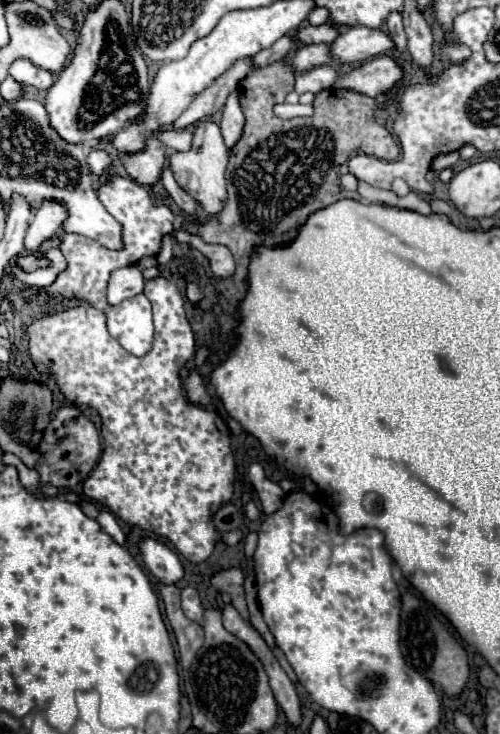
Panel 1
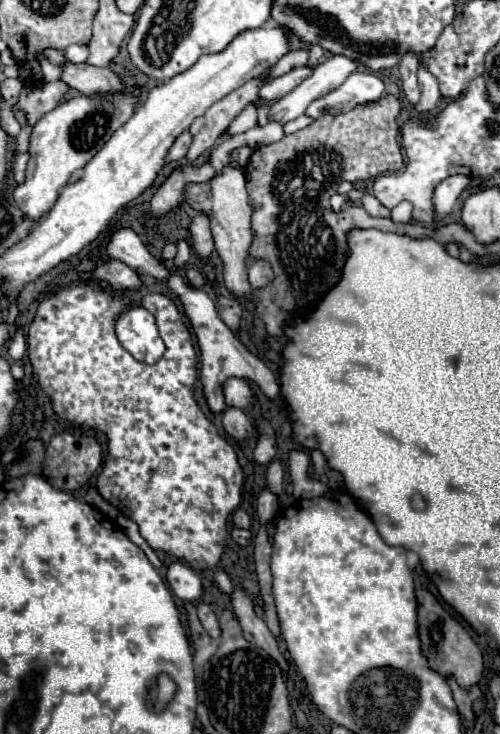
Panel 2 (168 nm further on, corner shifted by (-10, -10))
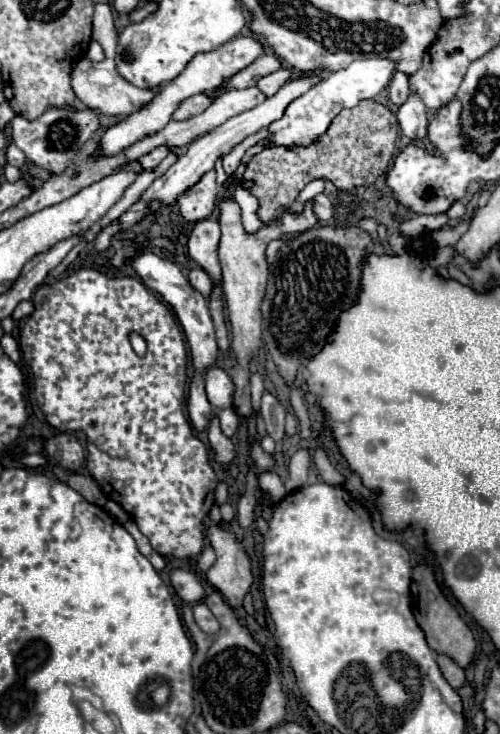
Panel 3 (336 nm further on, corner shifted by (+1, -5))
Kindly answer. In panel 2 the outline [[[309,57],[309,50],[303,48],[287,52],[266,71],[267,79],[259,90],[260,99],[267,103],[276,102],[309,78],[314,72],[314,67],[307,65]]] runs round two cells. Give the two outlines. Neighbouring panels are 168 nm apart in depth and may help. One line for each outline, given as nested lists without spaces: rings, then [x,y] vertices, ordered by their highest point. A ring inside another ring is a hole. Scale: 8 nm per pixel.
[[[299,48],[298,50],[291,50],[281,60],[278,60],[274,66],[271,66],[269,71],[266,71],[265,76],[267,78],[282,76],[286,72],[294,70],[294,68],[307,65],[309,57],[310,53],[307,49],[303,50],[303,48]]]
[[[305,65],[294,68],[294,70],[286,72],[282,76],[265,79],[263,87],[259,90],[260,99],[267,103],[276,102],[279,98],[283,98],[283,96],[292,92],[296,86],[299,86],[300,82],[309,78],[313,72],[314,67]]]

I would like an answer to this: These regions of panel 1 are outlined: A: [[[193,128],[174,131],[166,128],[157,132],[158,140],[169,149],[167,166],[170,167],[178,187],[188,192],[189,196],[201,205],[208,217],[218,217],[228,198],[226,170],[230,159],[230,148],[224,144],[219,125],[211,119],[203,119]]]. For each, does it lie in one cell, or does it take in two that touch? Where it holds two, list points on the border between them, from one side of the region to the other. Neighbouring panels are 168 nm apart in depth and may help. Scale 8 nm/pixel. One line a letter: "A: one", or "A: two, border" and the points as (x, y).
A: two, border (194, 133), (189, 149), (186, 151), (172, 150), (169, 152)

